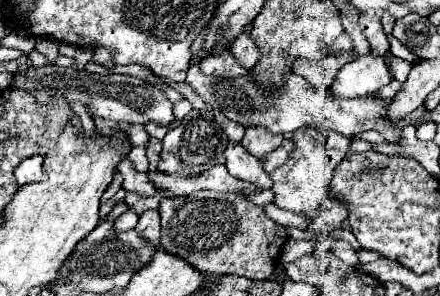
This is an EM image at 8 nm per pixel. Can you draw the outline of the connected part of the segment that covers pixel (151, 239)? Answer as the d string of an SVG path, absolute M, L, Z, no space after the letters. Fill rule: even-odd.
M147 210L139 216L139 222L135 226L135 232L149 244L159 248L159 212Z

